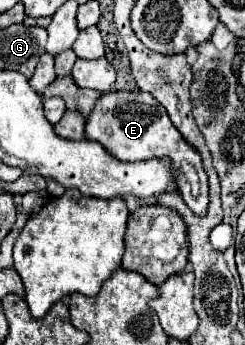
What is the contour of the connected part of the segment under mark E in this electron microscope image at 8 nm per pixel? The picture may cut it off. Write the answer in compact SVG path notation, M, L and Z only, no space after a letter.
M104 93L92 115L86 119L86 137L98 141L120 161L140 161L152 157L170 157L176 169L176 181L180 195L190 211L206 215L208 209L208 175L204 171L200 155L182 139L182 133L170 123L166 109L146 93Z

